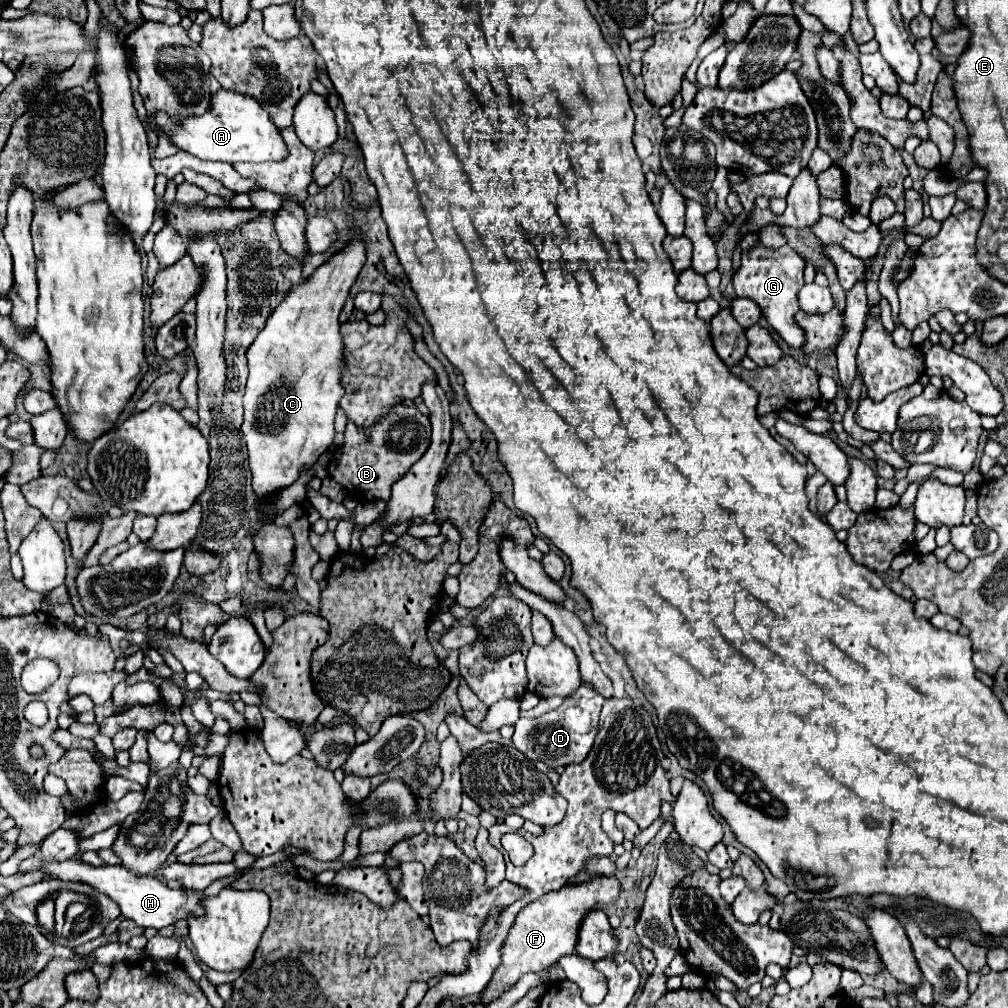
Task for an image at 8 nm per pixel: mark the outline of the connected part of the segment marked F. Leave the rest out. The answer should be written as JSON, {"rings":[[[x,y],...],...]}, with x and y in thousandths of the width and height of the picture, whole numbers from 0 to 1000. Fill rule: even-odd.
{"rings":[[[591,870],[583,876],[571,880],[560,880],[558,884],[548,884],[524,896],[514,906],[508,922],[504,924],[504,930],[498,939],[498,955],[490,963],[484,979],[478,983],[476,995],[488,995],[490,991],[494,991],[500,983],[510,979],[520,965],[538,963],[554,955],[556,949],[569,945],[573,934],[573,922],[579,906],[583,906],[587,900],[593,900],[597,896],[611,896],[613,888],[615,888],[615,876],[611,872]]]}

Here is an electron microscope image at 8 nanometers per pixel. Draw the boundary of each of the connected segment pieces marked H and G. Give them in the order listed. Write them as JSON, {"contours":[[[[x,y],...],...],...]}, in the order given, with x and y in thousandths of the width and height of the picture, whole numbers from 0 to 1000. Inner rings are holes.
{"contours":[[[[67,852],[62,856],[48,856],[44,860],[52,870],[58,870],[62,874],[83,874],[91,878],[93,882],[105,886],[111,894],[115,894],[121,902],[121,908],[141,920],[153,920],[161,922],[167,918],[173,918],[175,914],[185,914],[187,910],[198,910],[202,908],[200,894],[204,892],[202,884],[183,882],[175,880],[169,882],[163,874],[149,868],[131,868],[129,864],[123,864],[123,860],[107,858],[107,860],[91,860],[79,852]]],[[[750,241],[750,245],[736,249],[736,263],[732,265],[726,277],[730,295],[740,295],[752,301],[762,322],[788,346],[796,346],[798,340],[798,328],[788,318],[788,311],[794,307],[792,287],[798,283],[796,269],[798,269],[798,257],[790,249],[786,249],[786,245],[778,243],[772,247],[762,247]]]]}

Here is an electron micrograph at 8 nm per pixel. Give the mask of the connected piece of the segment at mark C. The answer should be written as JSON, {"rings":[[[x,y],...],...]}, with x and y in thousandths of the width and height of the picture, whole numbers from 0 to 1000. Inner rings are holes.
{"rings":[[[353,237],[341,249],[333,251],[325,261],[315,265],[306,279],[290,285],[290,289],[272,307],[264,324],[258,328],[244,350],[248,372],[242,392],[240,434],[246,445],[250,485],[256,499],[272,495],[278,485],[290,481],[296,471],[306,467],[306,463],[315,457],[315,453],[327,443],[331,436],[331,412],[335,406],[335,398],[341,392],[341,386],[337,382],[337,354],[341,350],[341,342],[337,334],[335,313],[347,293],[347,285],[353,279],[357,265],[361,263],[361,257],[361,241]]]}

